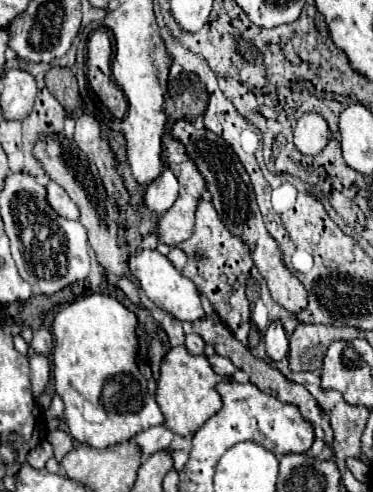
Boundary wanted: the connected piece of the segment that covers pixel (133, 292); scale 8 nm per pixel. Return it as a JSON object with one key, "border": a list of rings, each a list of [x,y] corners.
{"border":[[[121,276],[119,279],[118,287],[124,292],[124,294],[137,306],[141,306],[139,292],[135,285],[129,279],[129,276]]]}

